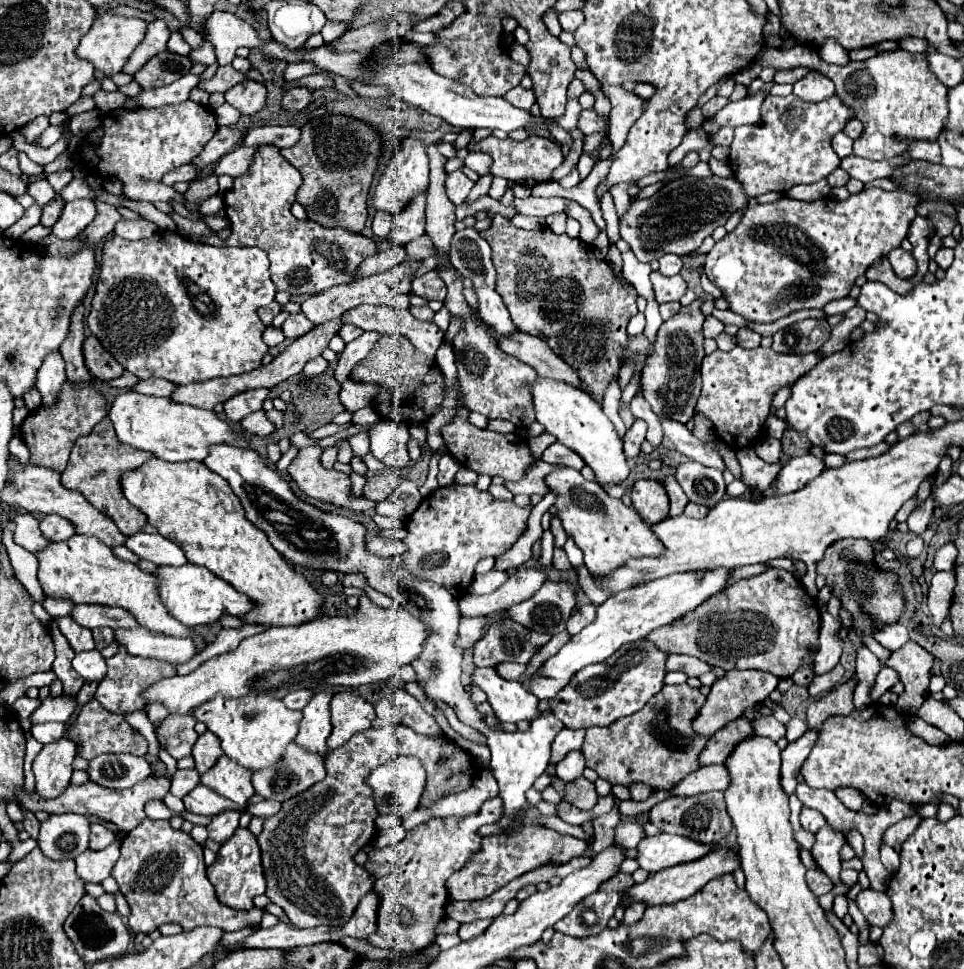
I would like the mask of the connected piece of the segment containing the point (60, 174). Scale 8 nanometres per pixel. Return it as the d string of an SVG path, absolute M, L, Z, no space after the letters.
M71 169L60 170L47 176L48 182L53 186L53 188L55 188L55 190L57 190L57 192L62 190L65 184L69 184L71 178L73 178Z

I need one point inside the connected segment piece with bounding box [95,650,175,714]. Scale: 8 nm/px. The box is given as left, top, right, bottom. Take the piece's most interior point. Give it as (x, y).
(120, 691)

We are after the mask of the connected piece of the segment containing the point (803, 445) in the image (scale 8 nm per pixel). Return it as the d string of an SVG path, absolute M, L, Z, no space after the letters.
M791 428L785 430L781 443L783 454L791 457L803 456L803 454L809 454L809 452L811 452L811 442L809 442L803 434L797 434L797 432L791 430Z

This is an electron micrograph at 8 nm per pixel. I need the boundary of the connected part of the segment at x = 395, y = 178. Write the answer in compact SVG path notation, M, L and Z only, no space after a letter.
M411 132L411 136L401 142L401 148L395 152L385 172L381 174L373 194L373 206L375 210L387 210L395 216L409 204L413 196L427 190L427 186L429 186L429 158L425 152L425 144L421 142L421 138L417 138L417 132Z

